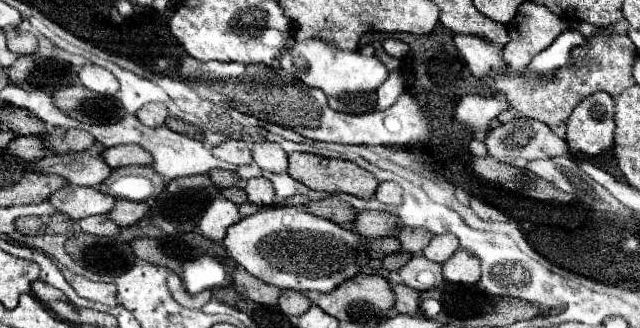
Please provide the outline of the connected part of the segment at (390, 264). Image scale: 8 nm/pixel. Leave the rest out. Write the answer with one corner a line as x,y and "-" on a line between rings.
398,251
398,253
392,253
392,255
386,255
382,259
382,267
386,271
400,271
408,261
412,259
412,255
408,251

